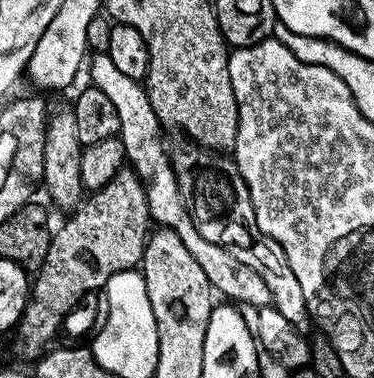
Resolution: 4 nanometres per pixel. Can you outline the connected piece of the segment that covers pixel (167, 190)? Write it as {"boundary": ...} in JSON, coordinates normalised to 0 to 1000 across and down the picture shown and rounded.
{"boundary":[[[246,140],[230,193],[246,201],[243,222],[251,233],[275,241],[316,294],[316,360],[332,392],[340,434],[353,455],[369,460],[374,481],[385,489],[398,577],[420,598],[468,611],[476,632],[487,632],[497,664],[519,675],[529,706],[540,706],[551,738],[561,738],[570,767],[586,783],[588,775],[599,783],[591,788],[639,802],[644,810],[674,810],[684,820],[719,815],[727,807],[727,783],[722,759],[711,759],[701,728],[690,728],[690,717],[674,714],[671,706],[658,706],[658,696],[626,685],[615,664],[561,643],[561,632],[540,632],[505,556],[492,550],[492,529],[476,505],[471,458],[460,450],[452,397],[439,397],[439,373],[428,365],[433,333],[412,304],[412,283],[401,283],[393,233],[377,217],[348,209],[348,198],[316,188],[316,175],[289,153],[286,140]]]}

